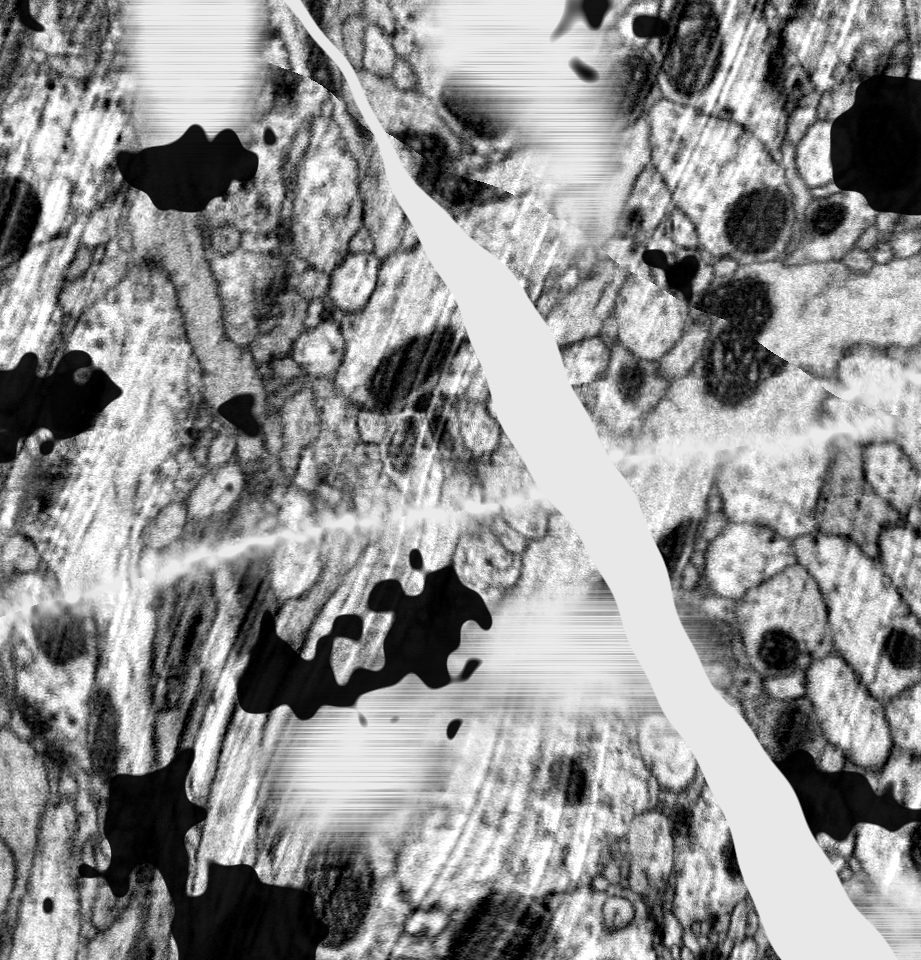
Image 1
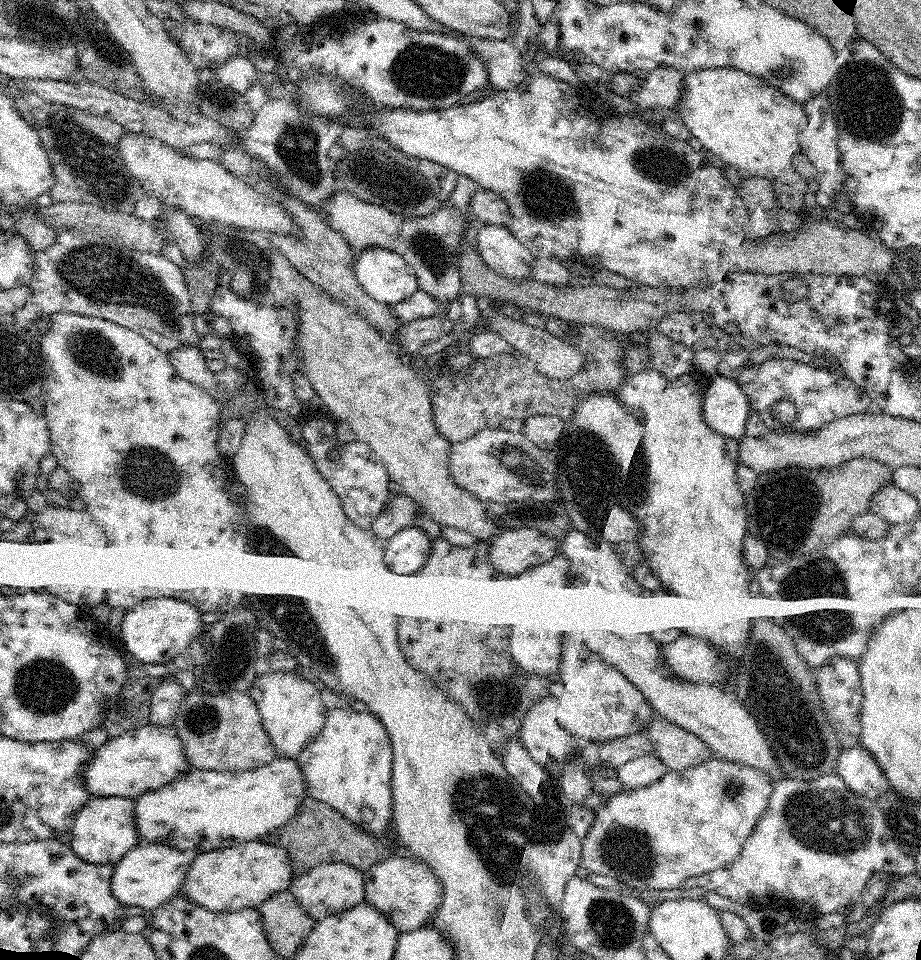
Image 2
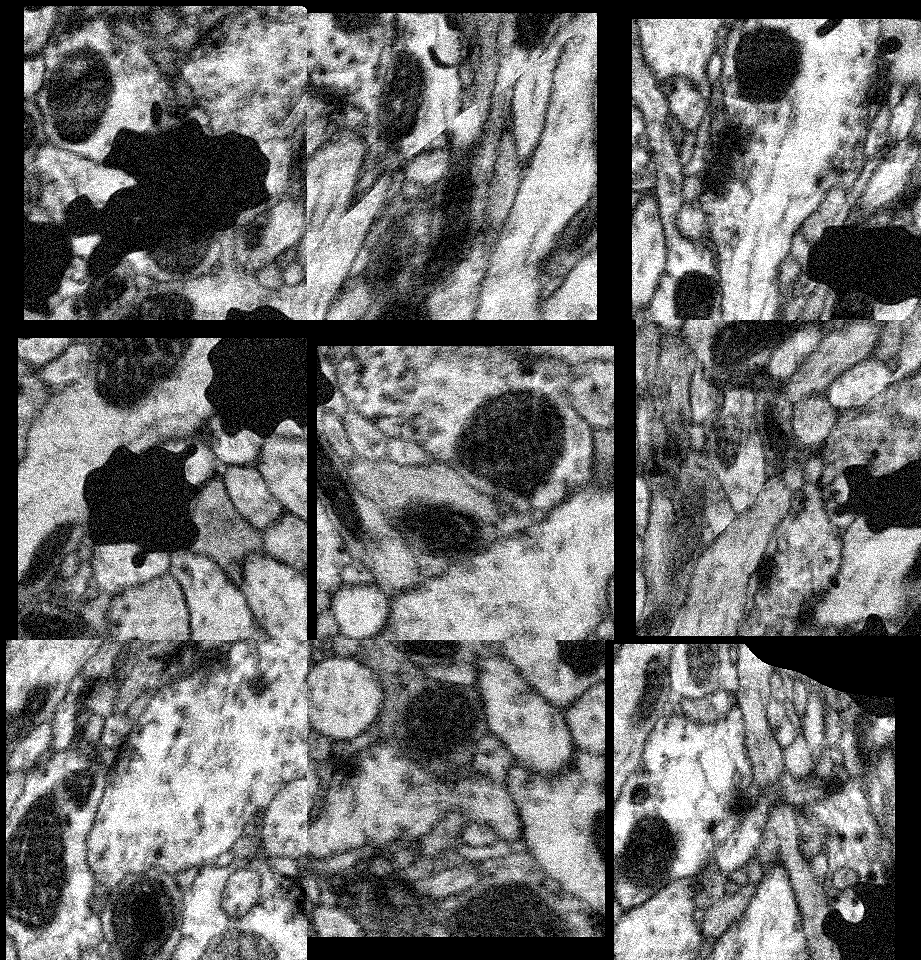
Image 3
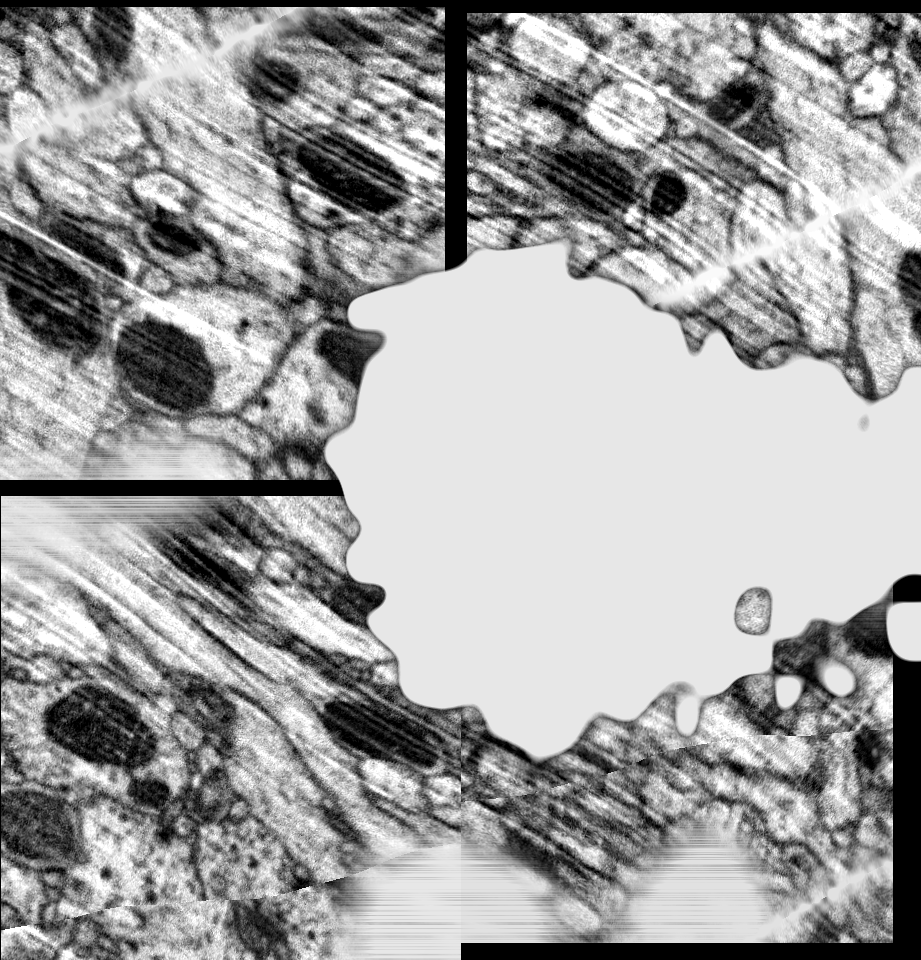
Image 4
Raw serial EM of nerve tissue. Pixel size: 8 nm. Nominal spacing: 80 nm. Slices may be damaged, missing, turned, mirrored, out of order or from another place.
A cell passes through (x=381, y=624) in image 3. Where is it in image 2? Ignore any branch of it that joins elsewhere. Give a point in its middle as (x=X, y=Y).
(x=724, y=407)

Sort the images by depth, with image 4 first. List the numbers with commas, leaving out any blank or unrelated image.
4, 3, 1, 2

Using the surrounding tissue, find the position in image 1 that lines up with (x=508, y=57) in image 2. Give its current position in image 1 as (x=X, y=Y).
(x=7, y=563)

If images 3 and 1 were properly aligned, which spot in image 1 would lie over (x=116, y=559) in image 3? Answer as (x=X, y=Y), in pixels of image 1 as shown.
(x=739, y=555)

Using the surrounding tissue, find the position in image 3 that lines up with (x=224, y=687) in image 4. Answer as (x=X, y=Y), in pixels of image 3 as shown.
(x=584, y=130)

